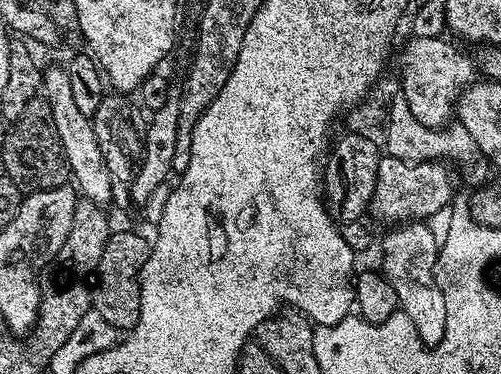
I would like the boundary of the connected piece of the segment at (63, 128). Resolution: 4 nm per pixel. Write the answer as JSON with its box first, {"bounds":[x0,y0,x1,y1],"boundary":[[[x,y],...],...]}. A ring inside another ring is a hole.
{"bounds":[41,68,113,207],"boundary":[[[47,68],[42,74],[41,92],[50,104],[52,123],[56,123],[56,135],[60,135],[62,150],[66,161],[70,164],[70,176],[77,192],[85,200],[103,207],[109,206],[113,199],[113,183],[109,169],[105,165],[105,155],[97,143],[91,118],[86,117],[84,111],[80,111],[80,107],[76,107],[69,72],[65,68],[50,70]]]}

